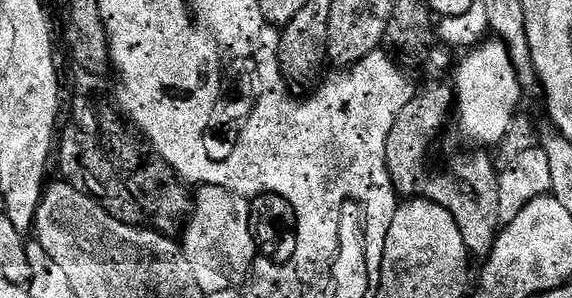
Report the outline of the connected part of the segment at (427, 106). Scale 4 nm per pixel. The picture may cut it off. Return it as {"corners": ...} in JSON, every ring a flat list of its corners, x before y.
{"corners":[[428,83,413,94,410,105,398,113,394,129,386,143,386,165,392,185,400,197,432,199,458,221,462,237,473,256,486,257,499,235,501,223,498,215,499,177,498,167,492,164,491,154,472,149,469,155,460,155,452,163,452,175,428,175,428,151,432,138,450,115,450,87,444,83]]}

